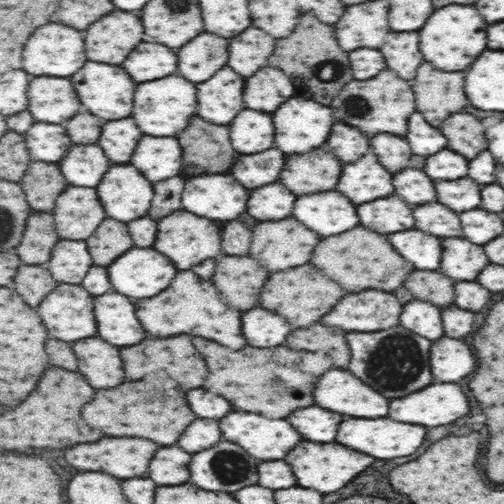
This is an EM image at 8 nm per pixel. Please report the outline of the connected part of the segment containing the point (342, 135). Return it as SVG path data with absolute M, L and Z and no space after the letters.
M334 124L328 138L328 146L342 162L352 162L368 152L370 138L352 126Z

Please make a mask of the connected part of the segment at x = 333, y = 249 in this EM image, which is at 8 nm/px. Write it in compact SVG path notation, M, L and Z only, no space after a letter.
M358 226L346 234L324 238L320 246L312 254L312 264L338 282L346 292L362 292L362 290L384 290L392 292L404 284L408 274L414 270L410 262L406 262L388 242L386 236L374 234L372 230Z

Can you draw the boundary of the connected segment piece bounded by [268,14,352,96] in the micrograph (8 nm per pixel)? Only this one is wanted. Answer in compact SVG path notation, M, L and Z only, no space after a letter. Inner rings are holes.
M304 14L298 28L294 30L292 36L282 38L276 42L276 50L274 54L268 58L270 66L278 66L280 70L284 70L288 76L292 76L292 82L298 90L298 94L304 96L336 96L338 90L352 80L352 70L348 66L348 54L338 46L336 42L336 32L332 26L322 24L318 18L314 18L312 14ZM324 64L332 64L338 68L338 74L334 76L334 80L330 82L322 82L318 78L318 70Z

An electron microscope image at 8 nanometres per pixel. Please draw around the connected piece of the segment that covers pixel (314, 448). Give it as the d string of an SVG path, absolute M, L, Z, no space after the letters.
M302 442L298 444L286 458L284 458L290 468L294 470L298 484L302 488L314 488L322 494L330 494L336 492L340 488L344 488L348 482L352 482L358 474L362 474L372 462L374 458L360 454L356 450L350 450L346 446L340 444L316 444L316 442Z

